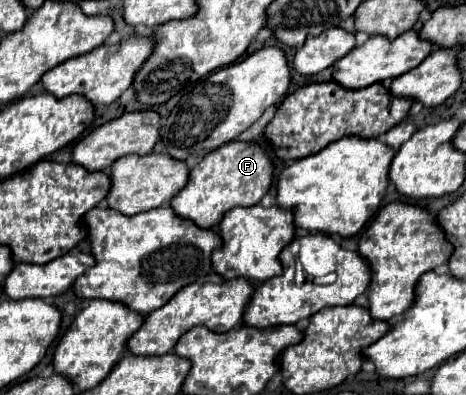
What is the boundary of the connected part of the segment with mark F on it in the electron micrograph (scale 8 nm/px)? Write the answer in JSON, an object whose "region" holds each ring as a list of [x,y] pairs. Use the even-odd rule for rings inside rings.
{"region":[[[230,142],[212,154],[206,154],[192,170],[188,184],[170,202],[174,212],[196,222],[200,228],[216,228],[224,214],[236,206],[258,204],[270,190],[274,178],[274,162],[256,142]]]}

